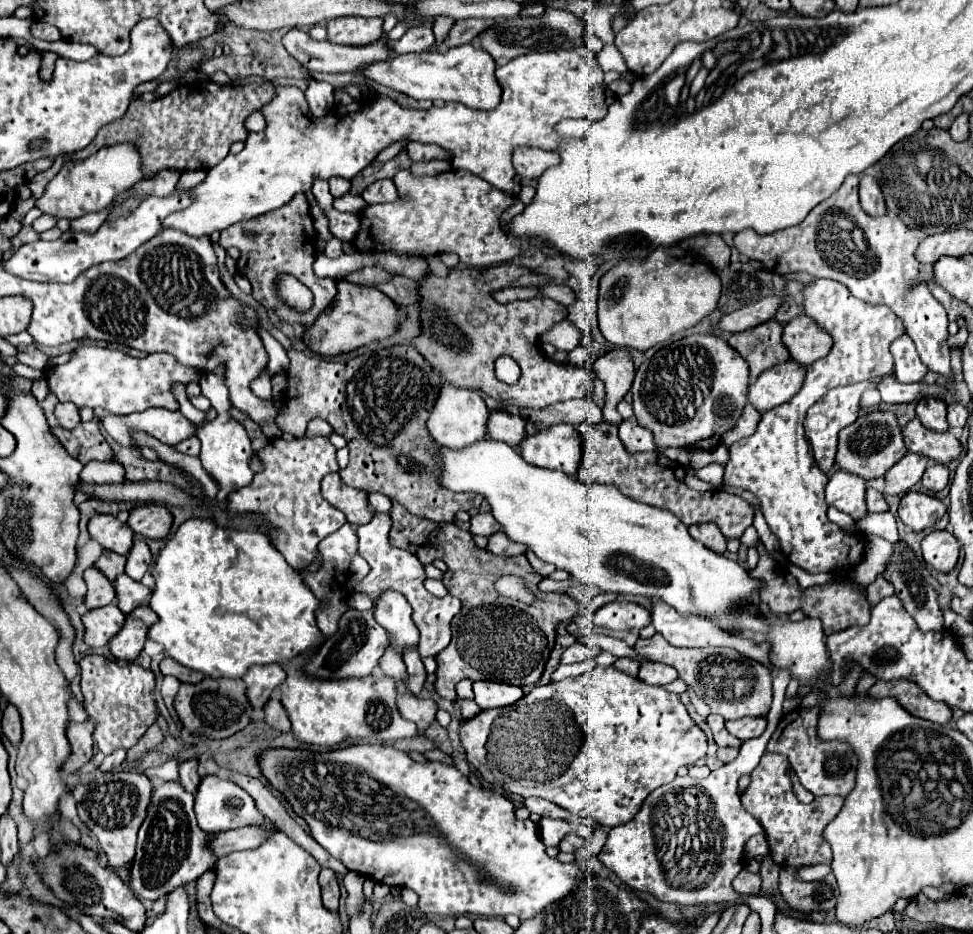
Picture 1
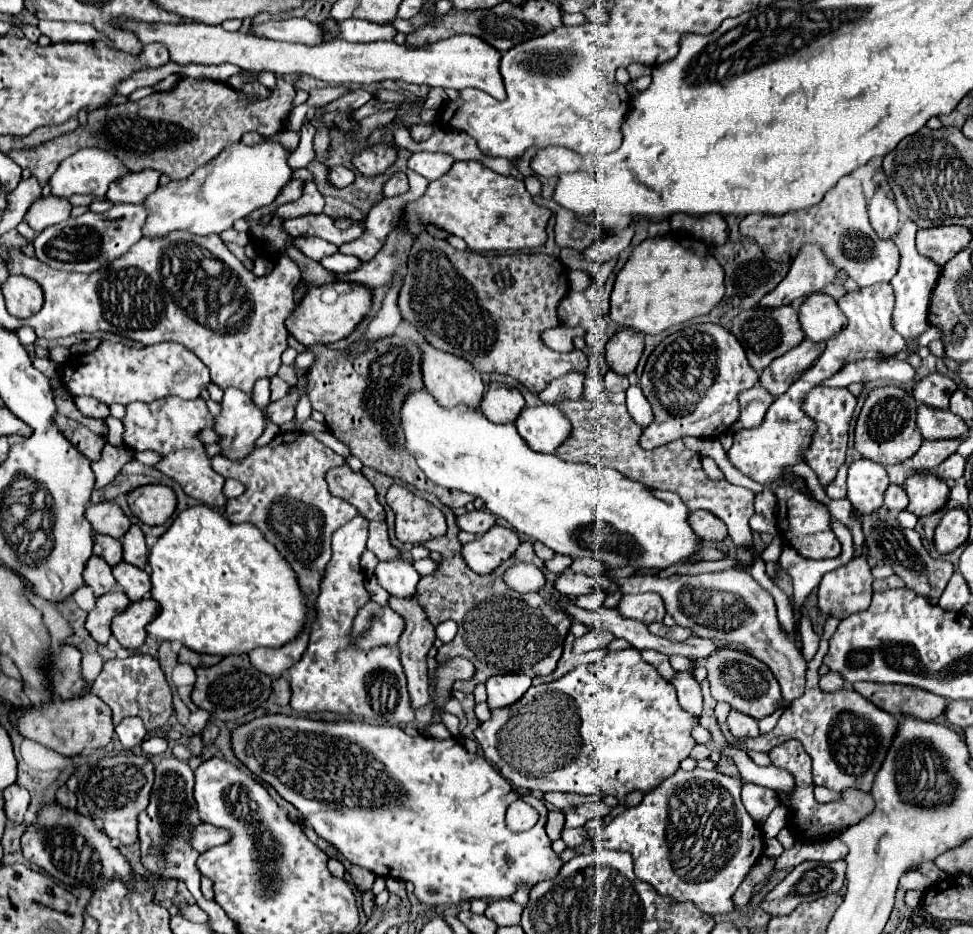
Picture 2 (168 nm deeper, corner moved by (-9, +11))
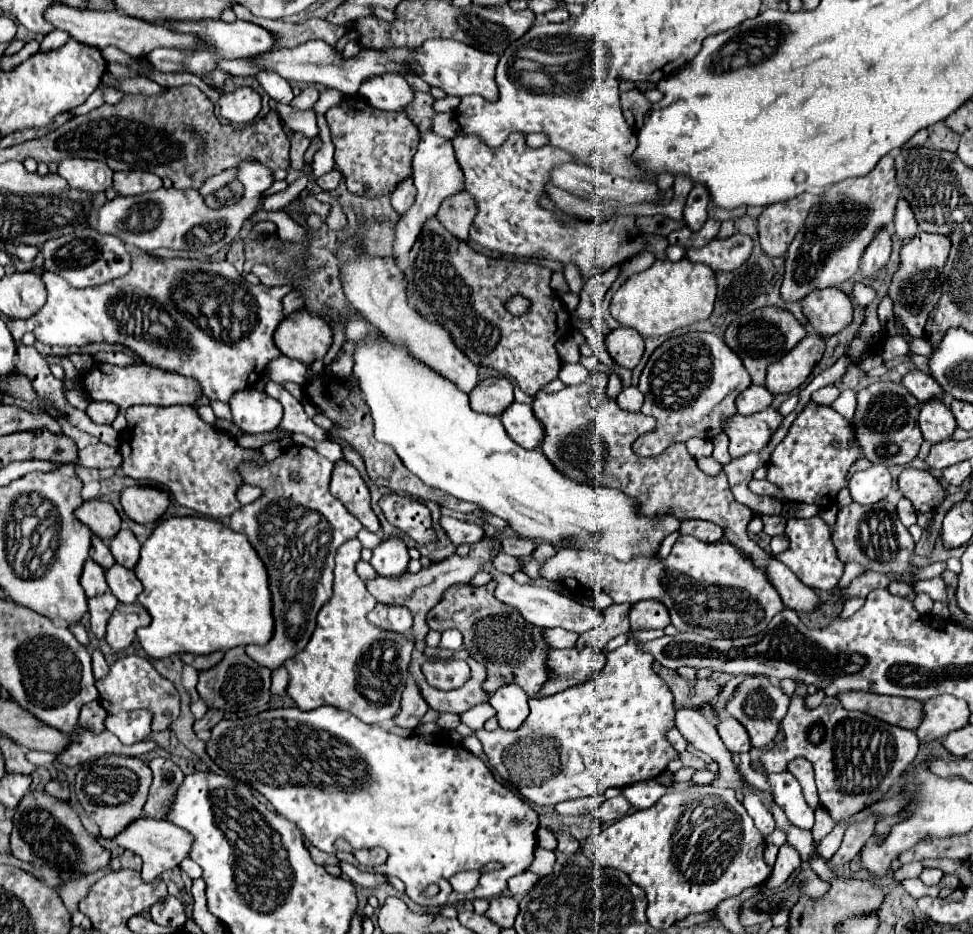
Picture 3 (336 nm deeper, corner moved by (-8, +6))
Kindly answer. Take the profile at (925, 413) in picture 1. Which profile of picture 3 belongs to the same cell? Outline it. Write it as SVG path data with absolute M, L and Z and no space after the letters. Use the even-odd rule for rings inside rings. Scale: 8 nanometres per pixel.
M912 371L908 375L904 375L902 385L920 401L926 403L930 399L944 399L944 389L940 387L940 383L922 371Z

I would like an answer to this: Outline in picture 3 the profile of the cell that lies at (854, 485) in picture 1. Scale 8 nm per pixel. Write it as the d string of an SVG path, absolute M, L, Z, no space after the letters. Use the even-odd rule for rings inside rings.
M872 465L866 471L854 473L848 487L850 487L850 495L856 503L874 505L888 495L888 491L892 487L892 477L884 465Z

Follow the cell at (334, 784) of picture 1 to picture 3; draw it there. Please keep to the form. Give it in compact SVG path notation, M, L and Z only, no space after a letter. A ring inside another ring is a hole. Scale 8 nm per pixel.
M290 707L270 709L246 719L220 721L212 729L206 751L228 775L260 791L276 811L296 823L306 839L320 851L334 853L340 861L360 867L352 853L334 849L338 837L344 837L354 849L384 847L388 861L382 867L364 869L398 877L406 885L406 895L418 905L444 907L466 899L492 899L482 895L498 897L508 889L508 879L528 871L534 861L534 831L540 823L536 811L514 791L500 785L486 763L452 741L448 733L400 737L380 725L368 725L348 711L338 711L336 707L318 707L314 711ZM490 861L500 861L504 867L494 873L482 873L474 891L456 893L450 889L452 875L460 871L480 871ZM430 883L438 883L440 893L434 899L424 899L422 889Z

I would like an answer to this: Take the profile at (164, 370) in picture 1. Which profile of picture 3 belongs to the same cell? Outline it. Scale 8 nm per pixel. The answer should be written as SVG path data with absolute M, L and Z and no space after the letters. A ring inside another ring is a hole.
M144 361L126 365L126 367L110 365L110 363L96 363L84 373L82 385L86 393L90 395L90 399L110 401L120 411L126 411L134 405L196 405L196 401L202 395L202 387L194 377L166 371Z

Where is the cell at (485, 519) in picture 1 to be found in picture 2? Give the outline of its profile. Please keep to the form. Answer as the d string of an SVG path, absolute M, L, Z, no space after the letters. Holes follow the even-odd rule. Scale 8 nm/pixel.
M473 510L457 518L457 526L463 532L471 532L471 534L485 534L493 524L495 524L495 516L491 516L491 512L487 510Z

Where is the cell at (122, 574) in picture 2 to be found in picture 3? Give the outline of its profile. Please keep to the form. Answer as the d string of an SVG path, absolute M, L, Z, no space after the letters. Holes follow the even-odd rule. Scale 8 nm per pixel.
M114 565L106 571L106 581L110 591L116 595L116 599L120 603L136 603L138 595L142 593L142 583L136 577L134 571L122 567L122 565Z

